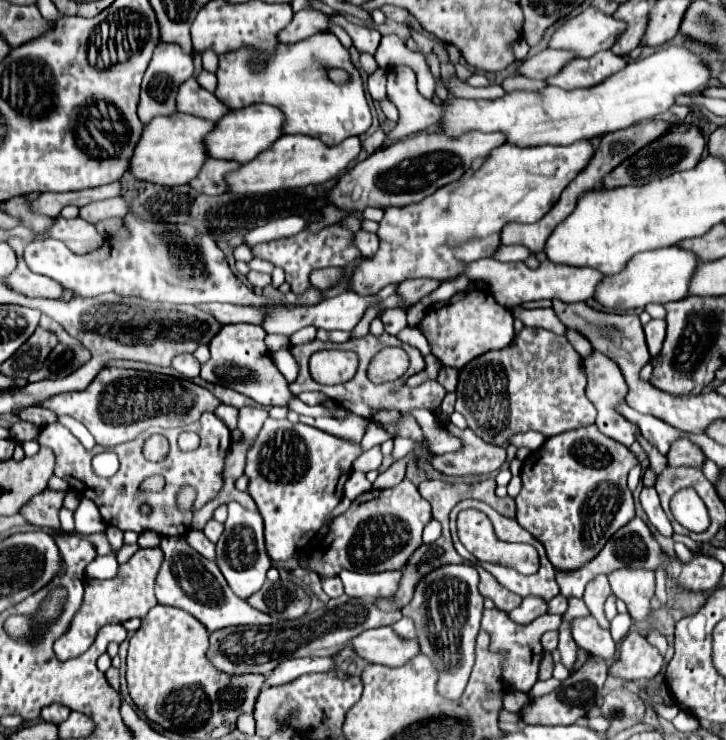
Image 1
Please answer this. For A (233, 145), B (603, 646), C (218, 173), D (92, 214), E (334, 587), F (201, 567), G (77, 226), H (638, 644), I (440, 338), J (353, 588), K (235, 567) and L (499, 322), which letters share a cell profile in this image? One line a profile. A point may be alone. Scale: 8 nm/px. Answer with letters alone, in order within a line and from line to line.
A
B
C
D
E
F
G
H
I L
J
K

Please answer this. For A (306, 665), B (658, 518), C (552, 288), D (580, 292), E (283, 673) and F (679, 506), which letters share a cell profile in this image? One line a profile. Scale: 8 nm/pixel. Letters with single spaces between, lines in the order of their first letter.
A E
B
C D
F

